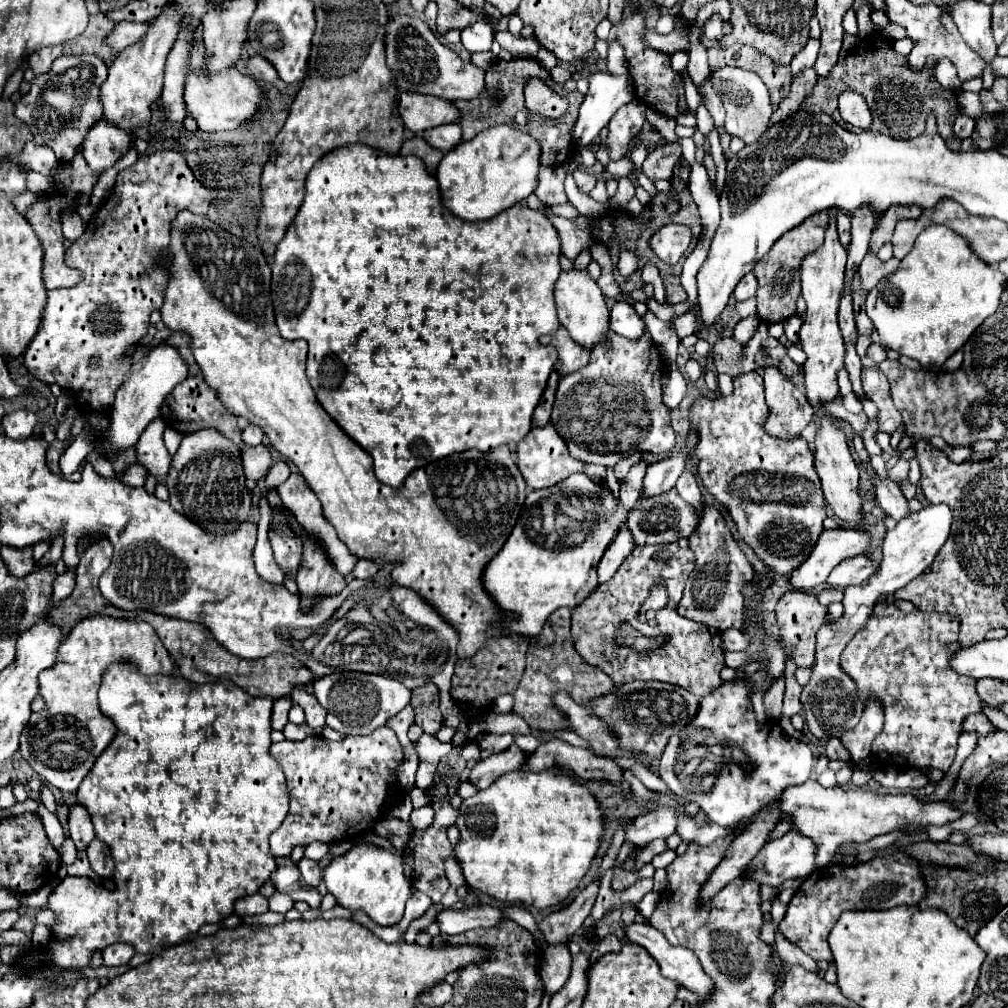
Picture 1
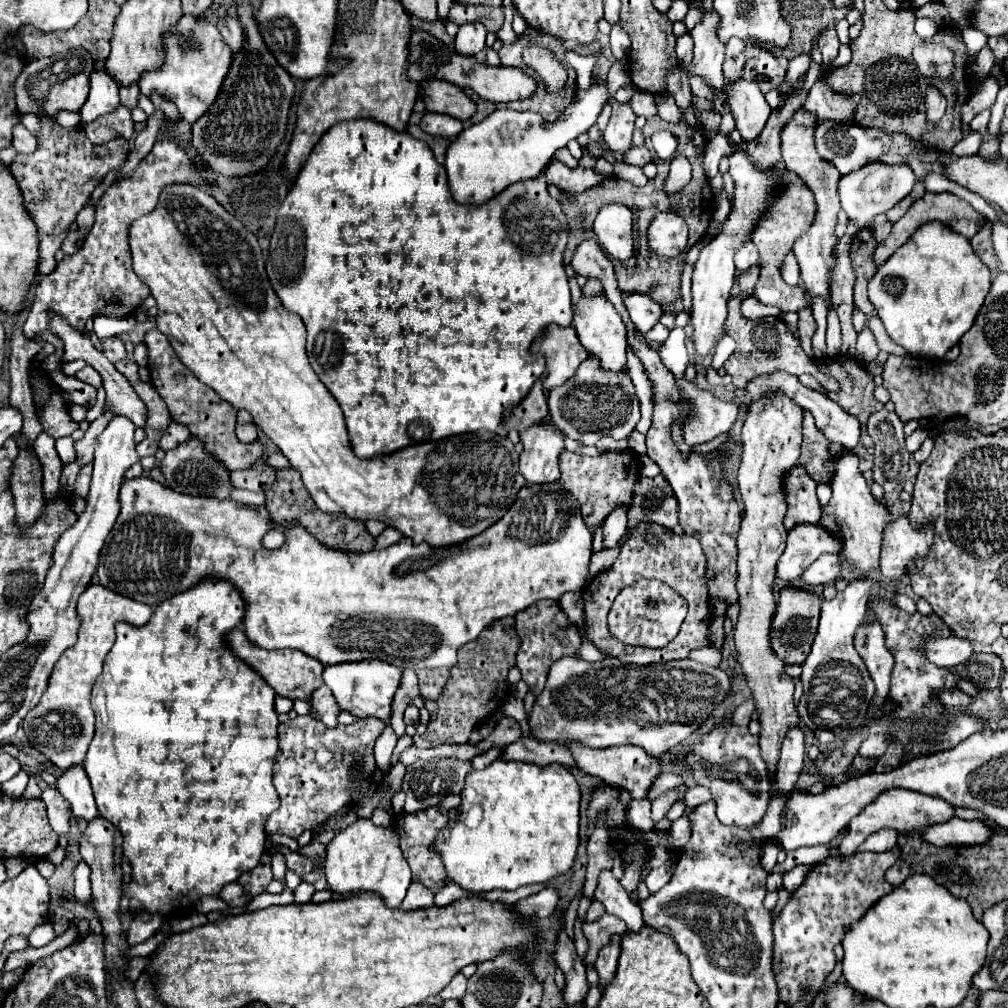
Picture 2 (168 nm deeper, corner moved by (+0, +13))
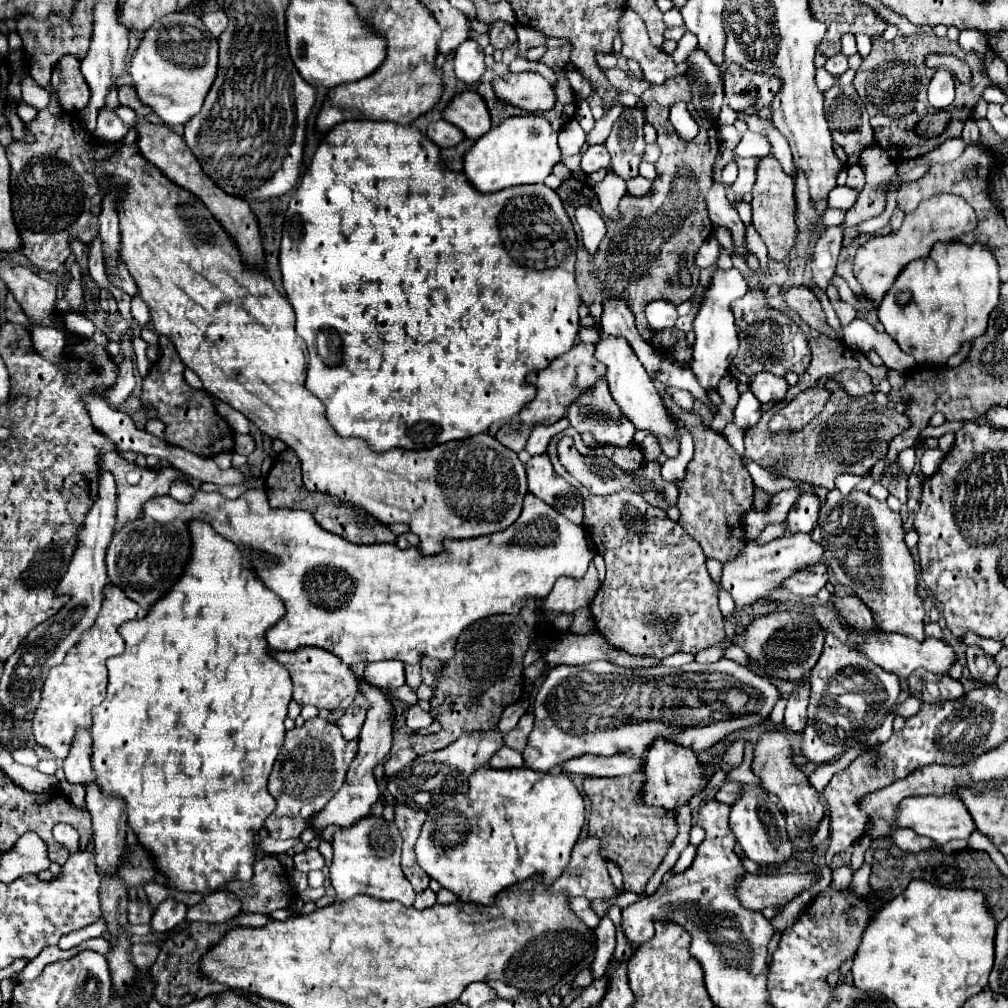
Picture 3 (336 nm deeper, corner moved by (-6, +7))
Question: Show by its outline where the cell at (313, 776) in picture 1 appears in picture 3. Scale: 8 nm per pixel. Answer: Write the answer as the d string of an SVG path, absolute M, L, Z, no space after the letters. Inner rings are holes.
M320 716L304 722L302 728L288 730L286 742L268 778L268 790L278 804L264 824L270 836L278 840L298 838L306 828L310 828L310 820L328 804L328 800L342 786L350 760L354 760L356 754L358 740L342 738L338 726Z

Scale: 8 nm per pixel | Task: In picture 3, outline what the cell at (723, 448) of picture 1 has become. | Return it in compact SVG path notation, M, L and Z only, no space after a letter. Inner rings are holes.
M800 496L788 512L788 530L790 532L812 532L820 512L820 500L816 496Z

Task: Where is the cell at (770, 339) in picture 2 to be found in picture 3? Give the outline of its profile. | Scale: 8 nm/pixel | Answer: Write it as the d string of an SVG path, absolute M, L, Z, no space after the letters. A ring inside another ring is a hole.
M760 288L748 290L740 300L736 300L732 304L734 316L736 316L740 350L738 350L738 356L732 360L730 374L738 382L746 382L746 384L750 384L752 378L758 372L764 372L764 370L768 370L768 372L772 372L776 376L786 376L788 372L804 374L808 364L810 364L810 348L808 348L808 340L806 340L804 332L798 328L798 324L794 324L782 312L772 310L772 308L770 310L752 308L752 304L766 304L764 292ZM754 312L760 318L754 318ZM756 320L760 320L760 322L756 322Z

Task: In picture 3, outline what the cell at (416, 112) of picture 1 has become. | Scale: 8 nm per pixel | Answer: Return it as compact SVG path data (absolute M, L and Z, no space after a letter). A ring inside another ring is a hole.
M464 90L456 94L444 108L442 118L458 126L470 140L478 140L492 126L488 108L474 90Z

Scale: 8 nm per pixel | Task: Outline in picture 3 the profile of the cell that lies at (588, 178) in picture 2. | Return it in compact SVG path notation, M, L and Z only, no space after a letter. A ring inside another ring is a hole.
M610 170L602 182L594 184L594 192L596 192L596 198L600 200L600 204L604 206L604 215L614 222L619 222L618 205L620 198L626 194L626 182Z

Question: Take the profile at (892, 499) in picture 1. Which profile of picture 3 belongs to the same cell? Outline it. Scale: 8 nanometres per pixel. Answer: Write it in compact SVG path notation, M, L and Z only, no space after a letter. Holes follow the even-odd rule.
M760 372L756 374L754 382L750 384L752 394L758 398L760 404L768 404L768 402L782 402L786 392L788 392L788 382L780 376L774 376L770 372Z

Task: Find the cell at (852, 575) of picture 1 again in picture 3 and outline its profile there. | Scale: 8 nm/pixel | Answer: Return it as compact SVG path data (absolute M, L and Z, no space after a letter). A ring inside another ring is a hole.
M820 564L808 570L800 570L800 574L794 574L784 582L784 588L788 588L796 596L816 596L828 582L828 566Z

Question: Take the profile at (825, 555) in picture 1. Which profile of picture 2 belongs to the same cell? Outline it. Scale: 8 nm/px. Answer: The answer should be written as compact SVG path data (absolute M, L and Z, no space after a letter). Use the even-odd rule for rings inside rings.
M798 524L788 532L784 554L776 564L776 578L792 582L824 552L838 554L842 542L818 524Z

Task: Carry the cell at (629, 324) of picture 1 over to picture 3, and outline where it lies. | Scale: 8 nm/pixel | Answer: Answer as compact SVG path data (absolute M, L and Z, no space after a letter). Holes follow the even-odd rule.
M656 300L656 302L650 302L646 306L646 320L650 324L650 328L670 328L674 326L678 314L676 314L676 308L674 304L666 302L666 300Z

